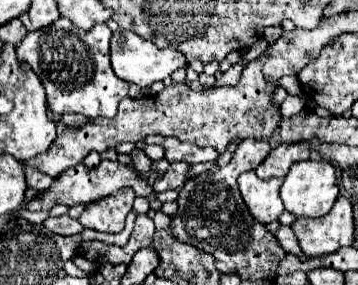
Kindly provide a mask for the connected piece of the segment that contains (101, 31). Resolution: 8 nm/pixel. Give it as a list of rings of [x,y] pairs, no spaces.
[[[59,18],[47,28],[27,32],[17,46],[19,60],[27,62],[41,84],[47,90],[49,110],[55,114],[77,112],[89,118],[115,116],[119,102],[127,96],[129,82],[115,78],[109,62],[109,38],[111,30],[107,24],[97,24],[91,30],[81,30],[73,26],[67,18]]]

